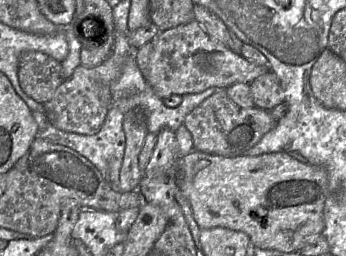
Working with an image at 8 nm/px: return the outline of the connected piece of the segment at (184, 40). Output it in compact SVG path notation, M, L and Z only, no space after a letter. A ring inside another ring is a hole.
M195 20L159 32L152 41L148 67L142 75L149 89L161 99L173 94L200 93L210 87L227 89L234 83L251 84L270 70L212 40Z

